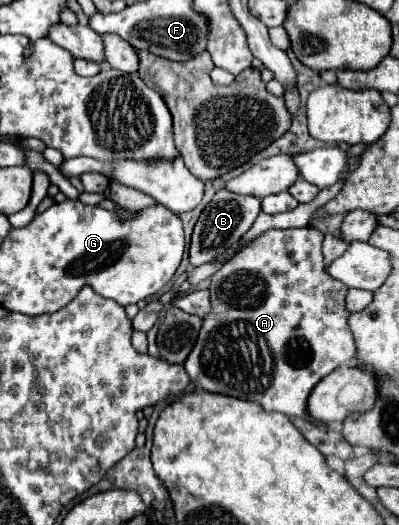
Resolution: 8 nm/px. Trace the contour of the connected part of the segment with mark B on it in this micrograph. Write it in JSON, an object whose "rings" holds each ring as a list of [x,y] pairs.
{"rings":[[[227,189],[217,191],[213,201],[203,209],[203,213],[193,229],[191,251],[189,251],[191,265],[197,267],[203,263],[211,263],[215,257],[223,255],[231,245],[235,245],[251,229],[251,225],[259,213],[261,213],[261,199],[251,197],[251,195],[237,195]]]}

